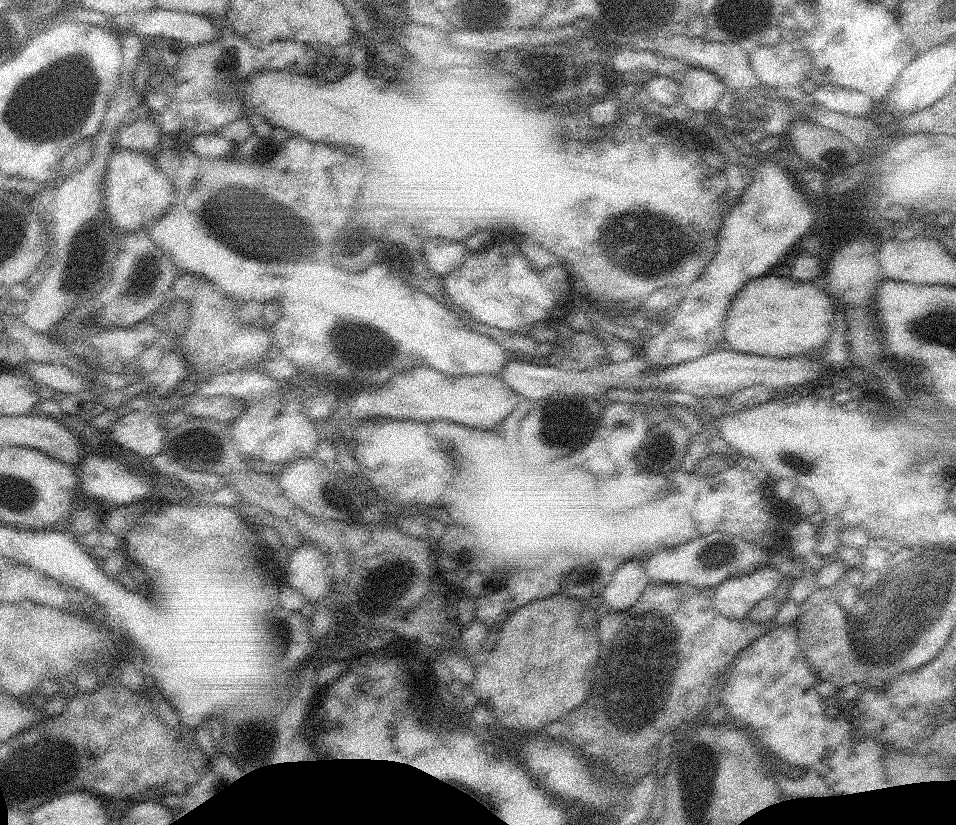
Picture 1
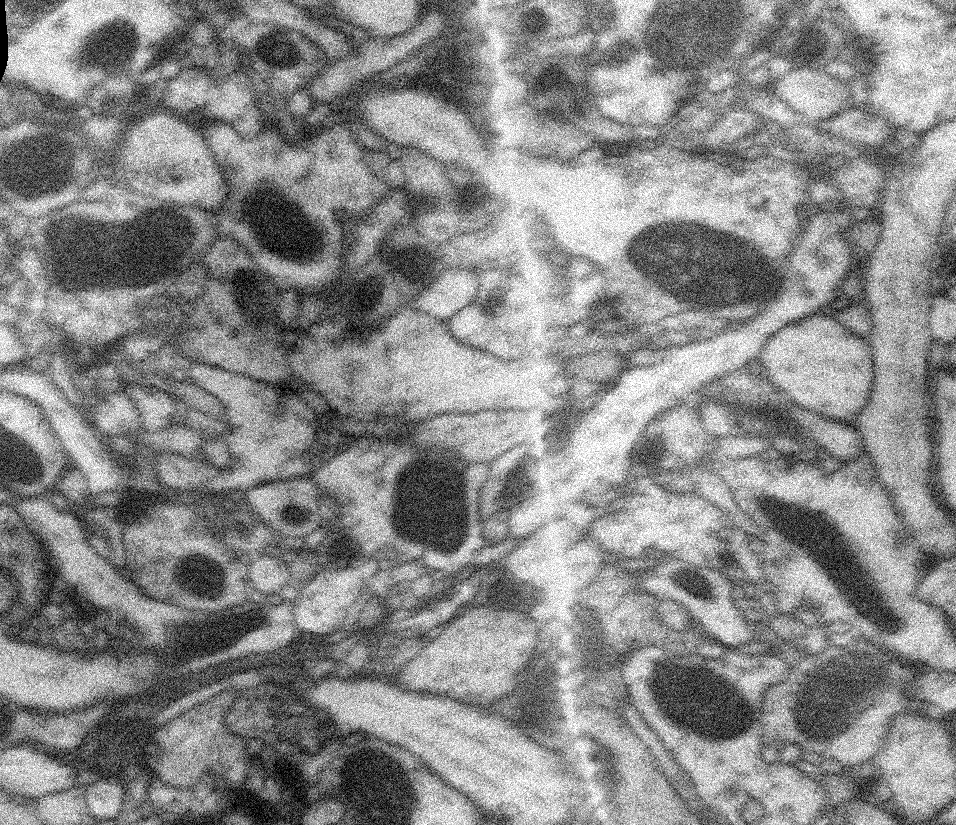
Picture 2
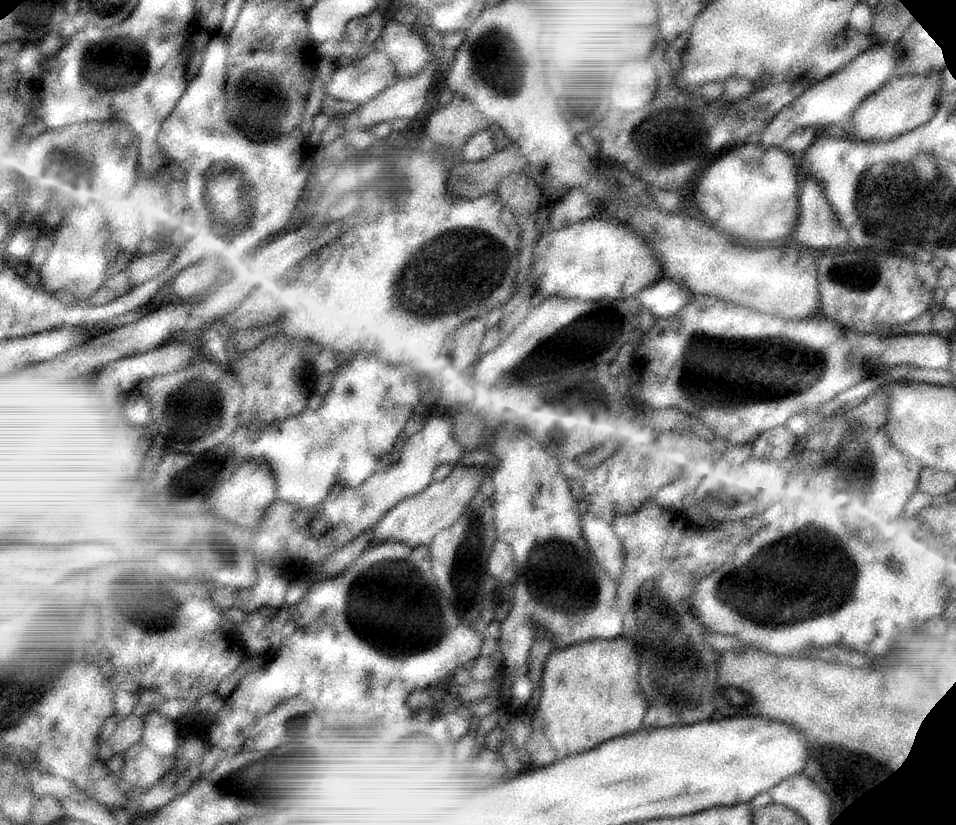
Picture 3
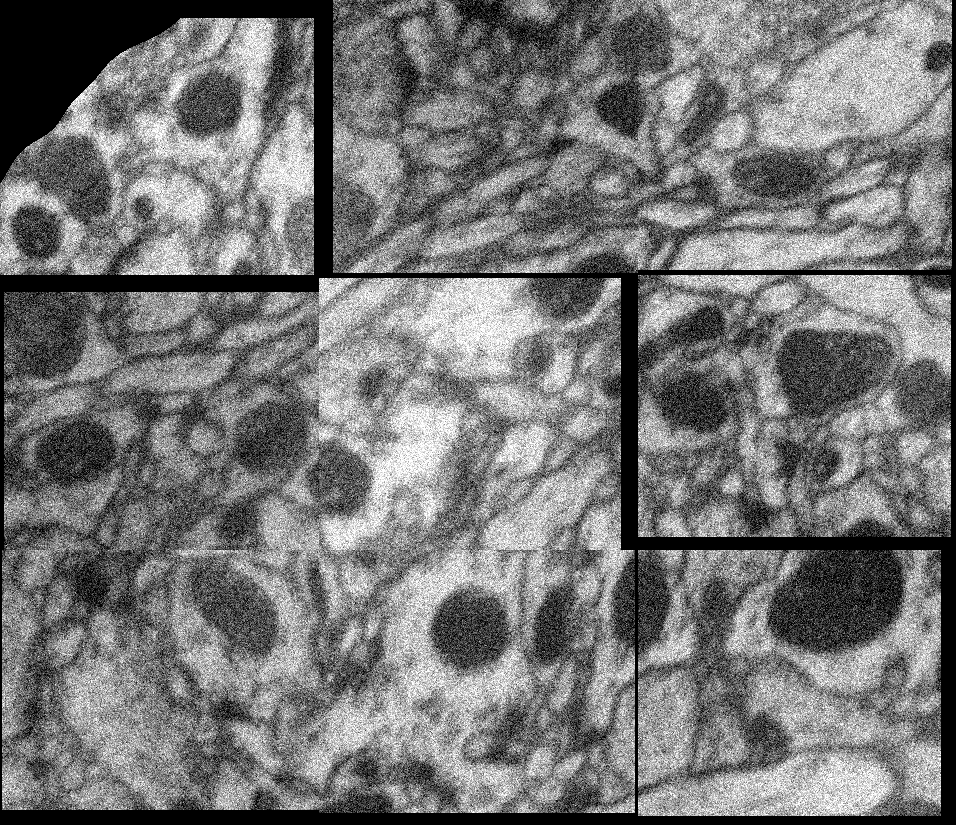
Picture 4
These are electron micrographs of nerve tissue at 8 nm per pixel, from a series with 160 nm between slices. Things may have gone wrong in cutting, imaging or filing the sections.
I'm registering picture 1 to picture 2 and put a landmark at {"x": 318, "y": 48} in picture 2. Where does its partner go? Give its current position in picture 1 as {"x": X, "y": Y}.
{"x": 260, "y": 71}

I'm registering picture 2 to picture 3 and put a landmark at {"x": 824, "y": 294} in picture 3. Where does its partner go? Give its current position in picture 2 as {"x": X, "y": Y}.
{"x": 944, "y": 576}

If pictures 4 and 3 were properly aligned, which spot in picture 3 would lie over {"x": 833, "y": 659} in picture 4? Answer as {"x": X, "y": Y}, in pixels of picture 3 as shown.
{"x": 782, "y": 641}

